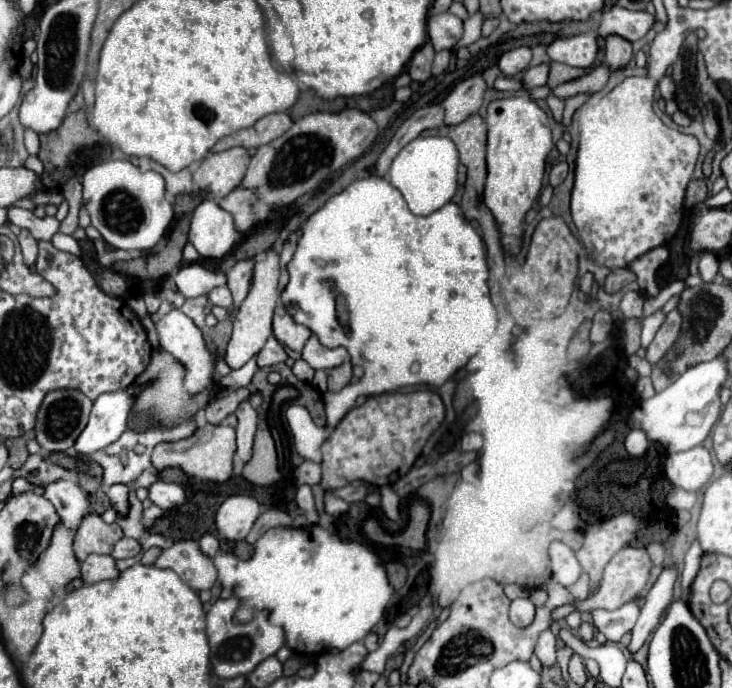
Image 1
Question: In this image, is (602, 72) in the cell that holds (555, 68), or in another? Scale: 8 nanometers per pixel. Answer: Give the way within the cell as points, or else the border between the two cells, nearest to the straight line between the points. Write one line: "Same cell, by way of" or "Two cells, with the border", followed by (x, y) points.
Two cells, with the border (553, 90), (556, 87), (562, 85), (562, 83), (567, 83), (568, 81), (573, 81), (574, 79), (579, 79), (580, 77), (583, 77), (588, 71)

